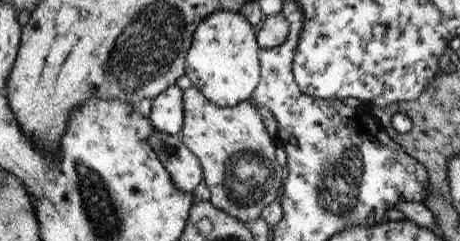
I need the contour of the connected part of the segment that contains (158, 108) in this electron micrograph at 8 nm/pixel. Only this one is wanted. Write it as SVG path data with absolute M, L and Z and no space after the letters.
M177 85L167 87L152 99L149 119L153 127L171 135L179 135L184 122L183 93Z

